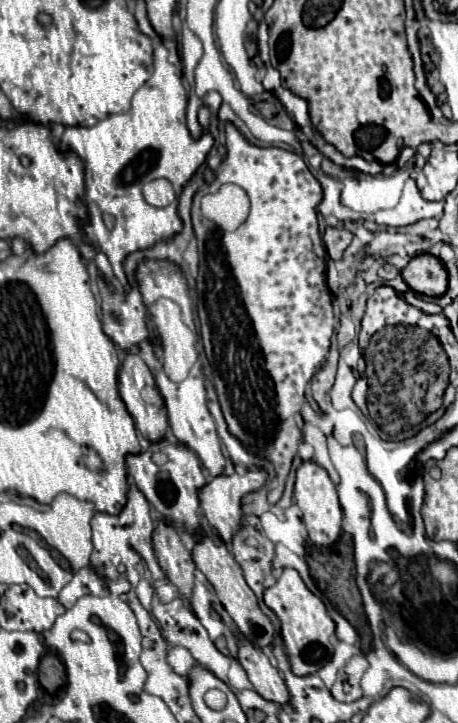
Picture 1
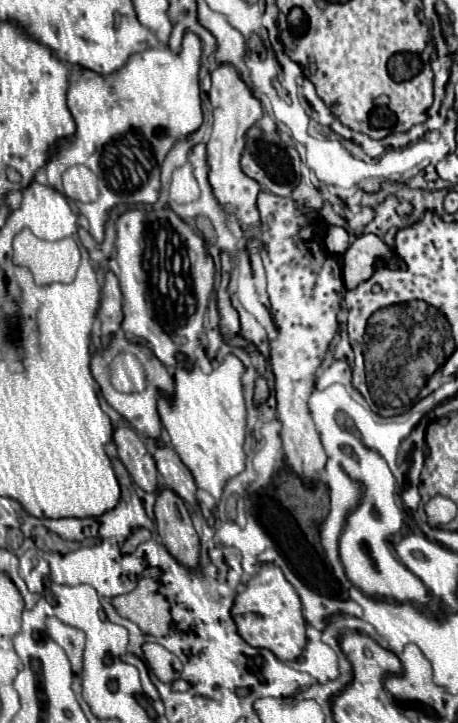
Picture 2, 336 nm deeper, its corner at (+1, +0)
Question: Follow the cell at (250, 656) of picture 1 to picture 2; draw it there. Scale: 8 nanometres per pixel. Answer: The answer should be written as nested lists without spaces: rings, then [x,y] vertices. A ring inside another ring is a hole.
[[[161,490],[155,502],[157,530],[173,558],[189,570],[199,568],[199,536],[187,504],[171,490]]]

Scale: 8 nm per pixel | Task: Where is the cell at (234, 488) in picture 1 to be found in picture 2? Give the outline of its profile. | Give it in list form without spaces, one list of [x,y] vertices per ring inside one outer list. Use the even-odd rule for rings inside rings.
[[[229,354],[209,376],[203,374],[197,368],[193,372],[185,368],[175,370],[175,398],[167,400],[163,394],[159,398],[159,416],[163,422],[163,428],[169,434],[172,448],[181,462],[191,470],[197,488],[209,492],[215,500],[221,498],[221,492],[227,484],[227,480],[235,478],[245,468],[245,452],[243,452],[243,440],[245,440],[245,398],[243,398],[243,374],[245,366],[243,362]]]

